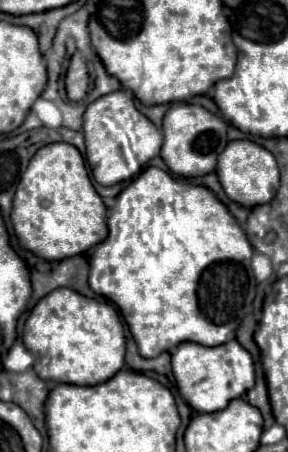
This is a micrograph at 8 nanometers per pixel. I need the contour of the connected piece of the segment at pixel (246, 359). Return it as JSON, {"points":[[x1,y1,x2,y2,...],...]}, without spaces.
{"points":[[231,340,223,346,203,346,195,342,183,342,171,356,173,376,181,398,197,412,219,412,235,398,241,398,255,386,255,368,251,354,237,342]]}

